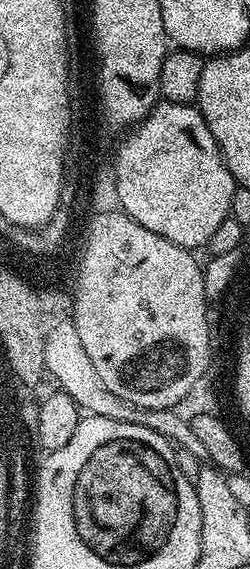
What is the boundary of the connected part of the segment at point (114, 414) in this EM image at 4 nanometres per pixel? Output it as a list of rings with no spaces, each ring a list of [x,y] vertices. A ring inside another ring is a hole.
[[[64,318],[64,321],[54,325],[49,331],[47,329],[42,341],[45,371],[52,374],[57,380],[59,389],[67,392],[71,399],[79,404],[81,411],[114,420],[124,420],[126,423],[142,424],[152,431],[158,431],[164,438],[176,444],[194,443],[193,433],[181,421],[175,409],[142,410],[130,405],[129,402],[118,400],[112,392],[106,391],[105,386],[98,379],[98,372],[95,372],[90,356],[86,355],[86,350],[82,347],[82,340],[79,339],[77,328],[71,319]]]

